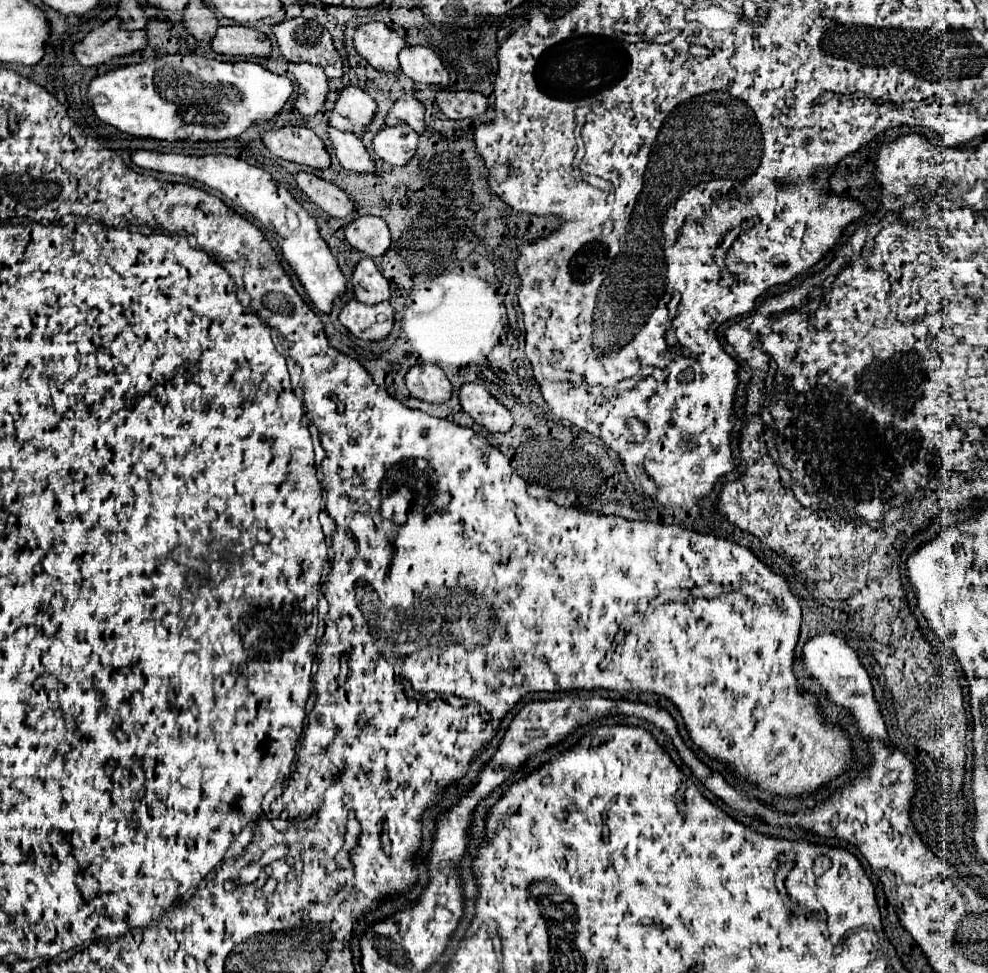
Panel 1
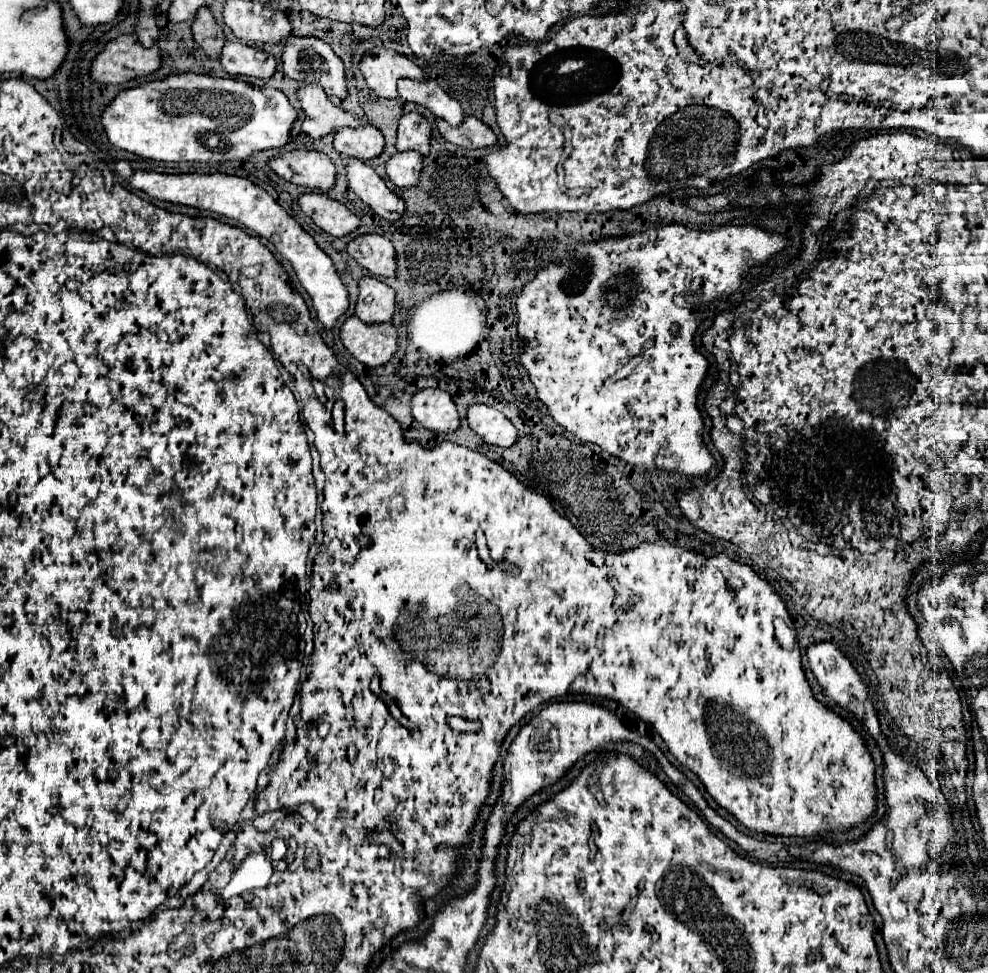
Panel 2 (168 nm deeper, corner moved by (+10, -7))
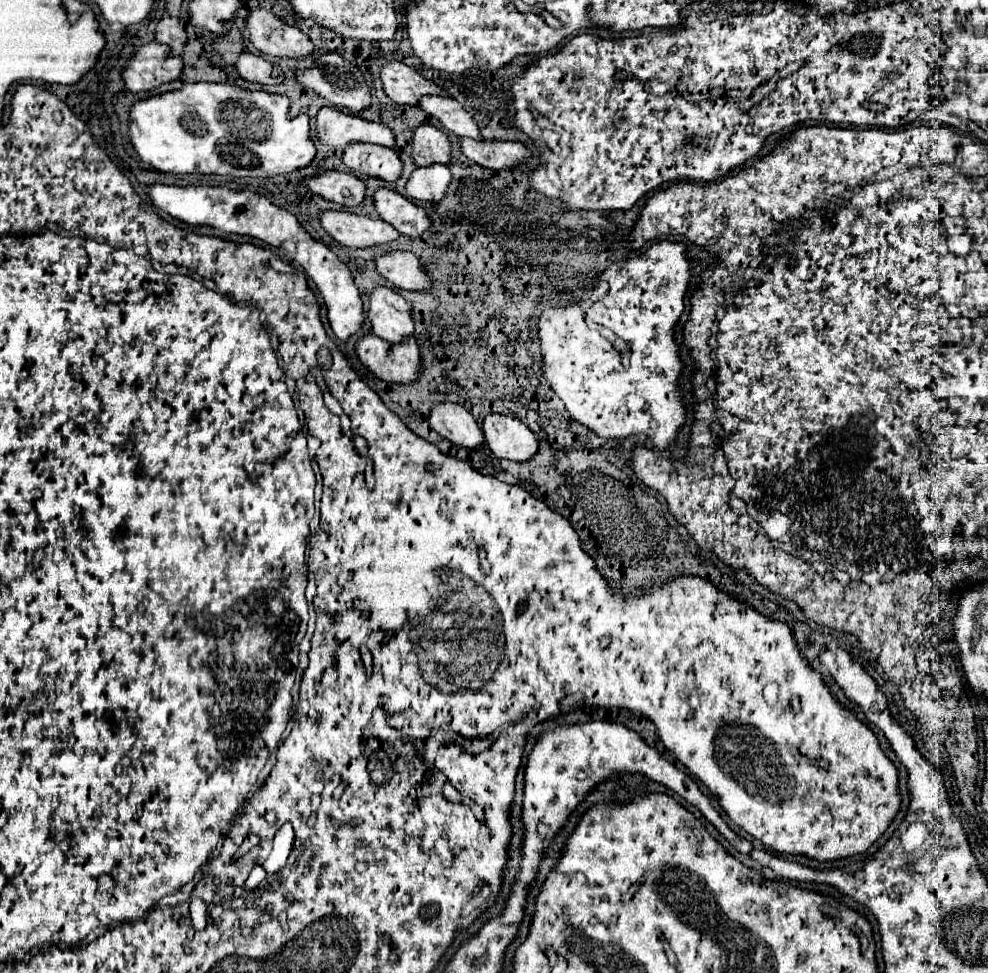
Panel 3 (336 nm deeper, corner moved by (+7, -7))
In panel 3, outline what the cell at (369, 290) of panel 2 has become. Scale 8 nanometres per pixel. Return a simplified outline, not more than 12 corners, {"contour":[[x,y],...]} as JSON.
{"contour":[[390,288],[372,292],[374,334],[400,344],[414,334],[410,302]]}

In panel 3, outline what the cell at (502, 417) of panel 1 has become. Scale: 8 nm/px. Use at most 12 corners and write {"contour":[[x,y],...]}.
{"contour":[[488,414],[482,428],[498,458],[528,462],[536,434],[512,416]]}

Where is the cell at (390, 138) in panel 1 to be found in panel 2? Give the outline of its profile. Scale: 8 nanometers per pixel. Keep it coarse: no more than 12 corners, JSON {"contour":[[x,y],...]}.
{"contour":[[395,152],[385,162],[389,180],[399,188],[415,186],[421,154]]}

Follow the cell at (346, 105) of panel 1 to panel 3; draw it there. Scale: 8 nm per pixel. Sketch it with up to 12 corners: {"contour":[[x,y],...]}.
{"contour":[[348,146],[344,164],[362,176],[396,182],[402,162],[384,146]]}

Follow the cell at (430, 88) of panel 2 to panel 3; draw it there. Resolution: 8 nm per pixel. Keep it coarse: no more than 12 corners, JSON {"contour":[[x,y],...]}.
{"contour":[[422,98],[420,108],[456,134],[482,140],[474,118],[454,98]]}

